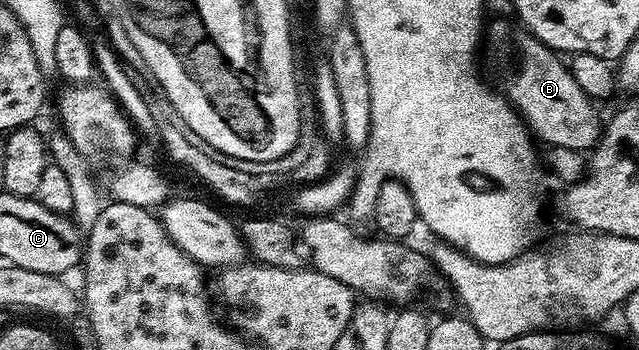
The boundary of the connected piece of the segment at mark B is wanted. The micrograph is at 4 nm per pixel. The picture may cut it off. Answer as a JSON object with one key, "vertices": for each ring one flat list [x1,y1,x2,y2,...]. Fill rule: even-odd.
{"vertices":[[495,18,485,28,485,52,487,48,488,54,491,55,492,66,499,68,499,76,503,79,501,85,503,95,514,106,523,123,531,129,531,135,536,141,544,140,544,145,552,148,565,146,569,150,582,153,594,149,601,135,601,120,599,124,599,116,595,113,596,105,593,100,584,90,581,90,581,86,577,84,570,67,560,53,547,44,542,44,532,32,528,32,518,23,515,23,516,25,511,23,515,22,507,18]]}

